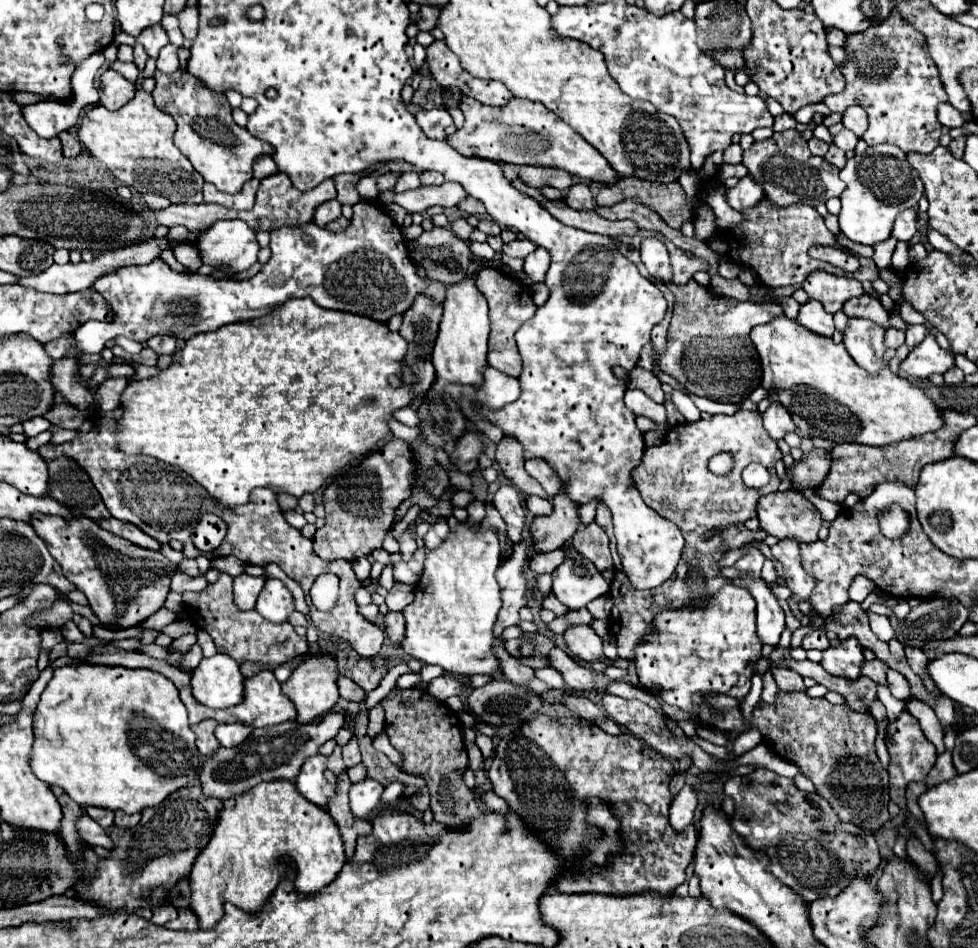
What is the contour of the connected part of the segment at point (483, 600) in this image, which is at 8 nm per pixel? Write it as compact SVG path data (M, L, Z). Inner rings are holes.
M460 522L450 530L440 548L424 548L426 562L420 582L416 584L416 594L412 604L404 608L406 616L406 636L402 640L402 650L412 658L424 664L442 666L448 674L456 676L474 676L488 674L496 676L500 672L500 664L492 654L492 628L502 606L500 588L494 578L496 568L500 566L500 540L496 530L480 530L480 524L470 526L468 522Z

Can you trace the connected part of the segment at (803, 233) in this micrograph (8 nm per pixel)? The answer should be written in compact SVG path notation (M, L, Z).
M762 198L758 204L754 204L752 208L746 208L742 210L742 216L744 220L738 224L738 226L732 226L728 228L722 236L724 240L728 242L728 252L726 256L738 264L738 266L746 266L746 268L752 268L758 276L758 282L762 286L768 286L768 288L780 288L780 286L788 286L788 284L802 284L806 280L806 276L814 270L826 270L830 274L844 274L844 276L850 276L850 278L856 278L856 280L870 280L874 282L878 278L878 270L876 270L876 264L872 258L862 258L858 256L860 260L860 268L856 272L844 272L844 270L838 270L834 268L832 264L826 264L822 260L814 260L808 256L808 250L810 246L838 246L836 242L836 236L826 228L824 224L824 218L812 208L812 206L806 206L806 204L790 204L790 206L776 206L776 204L770 204L770 200Z

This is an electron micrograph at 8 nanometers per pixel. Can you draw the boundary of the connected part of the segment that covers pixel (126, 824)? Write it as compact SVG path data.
M116 812L116 820L114 820L114 826L118 828L134 828L136 824L140 822L140 814L122 814L122 812Z

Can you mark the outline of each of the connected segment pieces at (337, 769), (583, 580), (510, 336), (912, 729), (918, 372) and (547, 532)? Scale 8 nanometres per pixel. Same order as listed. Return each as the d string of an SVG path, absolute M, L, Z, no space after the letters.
M336 746L330 756L316 754L306 758L296 778L296 788L310 802L326 808L328 800L334 796L338 774L342 772L346 772L346 766L340 756L340 746Z
M574 548L566 550L566 560L554 570L552 576L554 596L570 610L584 608L588 602L608 594L610 590L610 582L602 578L598 568L590 560L578 556Z
M484 268L478 274L478 290L486 296L488 306L490 306L490 338L488 338L488 364L492 368L498 368L500 372L518 378L522 372L522 358L518 354L516 348L516 340L514 334L516 330L534 316L534 312L538 310L534 300L532 300L532 292L530 288L526 288L524 284L518 284L510 274L494 270L494 268Z
M902 712L896 720L892 720L890 726L888 726L888 732L890 732L890 744L888 744L888 754L890 754L890 766L888 766L888 772L890 772L890 798L892 798L894 804L898 804L908 814L906 798L904 798L906 786L910 782L922 782L926 778L926 774L930 772L930 768L936 762L936 748L924 736L918 720L908 712Z
M928 334L924 342L908 354L908 358L900 364L900 370L908 376L928 378L930 374L944 374L954 368L954 354L950 350L942 350L934 336Z
M562 490L552 498L552 514L532 520L530 536L536 552L552 552L562 548L578 530L578 504L574 504Z

